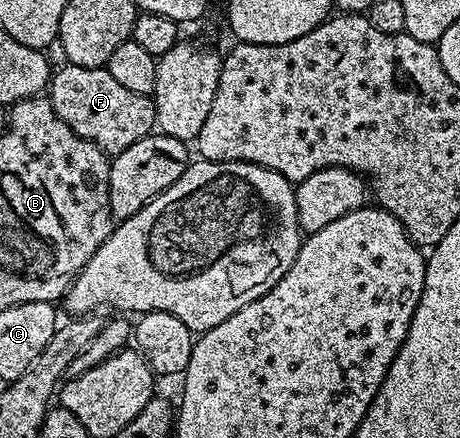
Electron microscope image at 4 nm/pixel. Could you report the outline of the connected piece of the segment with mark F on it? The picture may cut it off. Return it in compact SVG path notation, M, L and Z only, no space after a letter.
M62 64L62 69L52 74L47 86L47 96L59 119L75 131L83 139L95 143L104 153L116 155L131 147L148 133L154 132L157 124L157 108L150 95L135 95L135 91L127 91L103 67L79 67Z

